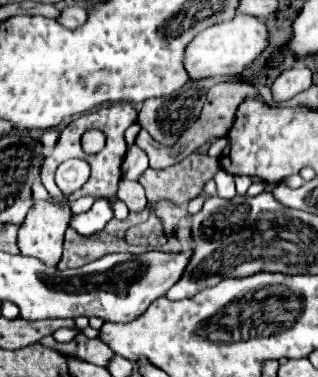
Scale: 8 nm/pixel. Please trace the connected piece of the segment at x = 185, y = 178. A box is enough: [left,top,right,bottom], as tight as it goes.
[138,153,220,205]

